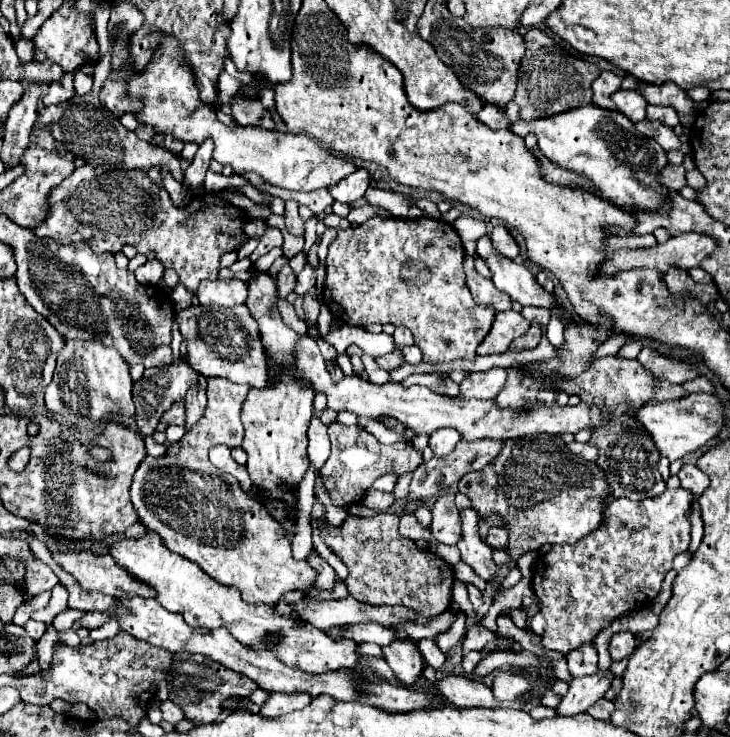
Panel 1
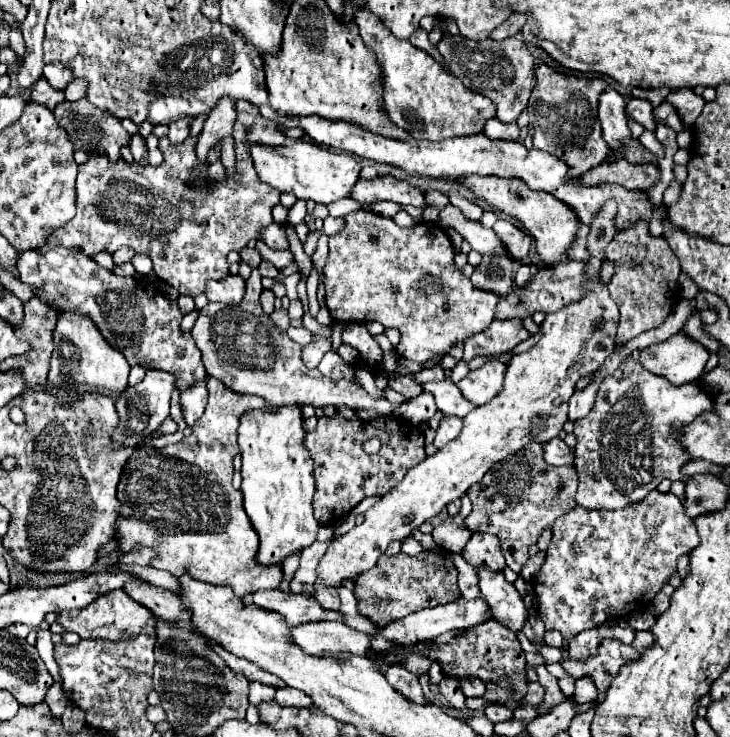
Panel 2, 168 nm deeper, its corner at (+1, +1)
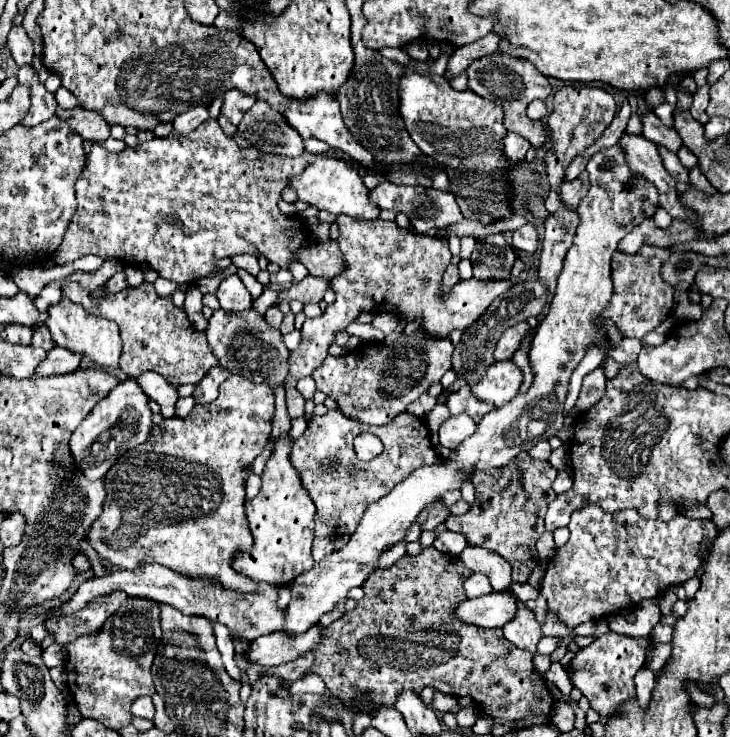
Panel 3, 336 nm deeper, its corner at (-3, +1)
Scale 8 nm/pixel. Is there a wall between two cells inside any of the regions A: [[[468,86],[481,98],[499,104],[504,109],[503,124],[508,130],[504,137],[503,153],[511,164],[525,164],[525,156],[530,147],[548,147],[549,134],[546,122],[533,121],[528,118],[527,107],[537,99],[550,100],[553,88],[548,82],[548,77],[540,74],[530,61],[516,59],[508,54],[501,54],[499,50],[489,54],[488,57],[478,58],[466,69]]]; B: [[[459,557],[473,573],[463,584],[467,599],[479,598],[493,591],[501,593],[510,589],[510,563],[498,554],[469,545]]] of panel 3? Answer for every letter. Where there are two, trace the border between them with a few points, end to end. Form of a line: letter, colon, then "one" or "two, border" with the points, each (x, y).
A: two, border (508, 132), (514, 131), (521, 135), (531, 146)
B: two, border (473, 573), (482, 573), (487, 578), (492, 591)

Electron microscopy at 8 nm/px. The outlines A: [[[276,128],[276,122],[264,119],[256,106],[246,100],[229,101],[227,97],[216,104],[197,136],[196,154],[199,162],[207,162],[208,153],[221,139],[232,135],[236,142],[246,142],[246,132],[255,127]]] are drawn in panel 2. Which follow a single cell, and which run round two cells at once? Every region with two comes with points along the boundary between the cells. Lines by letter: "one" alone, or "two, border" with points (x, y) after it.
A: two, border (235, 101), (236, 117), (231, 134)

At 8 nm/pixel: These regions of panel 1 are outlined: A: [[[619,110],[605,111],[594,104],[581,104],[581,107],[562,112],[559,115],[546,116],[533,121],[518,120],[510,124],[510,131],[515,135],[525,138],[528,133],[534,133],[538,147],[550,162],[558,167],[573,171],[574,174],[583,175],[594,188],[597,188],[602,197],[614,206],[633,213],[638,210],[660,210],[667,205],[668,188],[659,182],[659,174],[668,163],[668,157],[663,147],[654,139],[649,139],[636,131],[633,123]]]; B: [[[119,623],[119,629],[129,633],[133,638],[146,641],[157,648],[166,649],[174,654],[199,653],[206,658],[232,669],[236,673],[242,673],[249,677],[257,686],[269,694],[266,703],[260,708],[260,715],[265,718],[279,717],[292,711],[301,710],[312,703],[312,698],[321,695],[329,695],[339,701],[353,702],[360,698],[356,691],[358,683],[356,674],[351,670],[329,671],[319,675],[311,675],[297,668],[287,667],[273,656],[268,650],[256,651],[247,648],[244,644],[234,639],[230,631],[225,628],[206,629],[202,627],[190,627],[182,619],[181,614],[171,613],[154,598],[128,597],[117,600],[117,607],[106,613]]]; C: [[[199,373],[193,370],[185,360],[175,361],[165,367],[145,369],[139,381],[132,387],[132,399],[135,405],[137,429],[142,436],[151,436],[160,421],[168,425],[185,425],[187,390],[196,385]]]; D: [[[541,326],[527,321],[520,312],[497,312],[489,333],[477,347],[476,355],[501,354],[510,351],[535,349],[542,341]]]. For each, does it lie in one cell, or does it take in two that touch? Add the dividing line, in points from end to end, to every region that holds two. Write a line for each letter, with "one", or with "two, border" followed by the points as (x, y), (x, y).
A: one
B: two, border (271, 693), (274, 691), (282, 693), (307, 693), (311, 698)
C: two, border (184, 399), (177, 400), (160, 417), (161, 420)
D: two, border (531, 323), (522, 335), (510, 343), (510, 348)

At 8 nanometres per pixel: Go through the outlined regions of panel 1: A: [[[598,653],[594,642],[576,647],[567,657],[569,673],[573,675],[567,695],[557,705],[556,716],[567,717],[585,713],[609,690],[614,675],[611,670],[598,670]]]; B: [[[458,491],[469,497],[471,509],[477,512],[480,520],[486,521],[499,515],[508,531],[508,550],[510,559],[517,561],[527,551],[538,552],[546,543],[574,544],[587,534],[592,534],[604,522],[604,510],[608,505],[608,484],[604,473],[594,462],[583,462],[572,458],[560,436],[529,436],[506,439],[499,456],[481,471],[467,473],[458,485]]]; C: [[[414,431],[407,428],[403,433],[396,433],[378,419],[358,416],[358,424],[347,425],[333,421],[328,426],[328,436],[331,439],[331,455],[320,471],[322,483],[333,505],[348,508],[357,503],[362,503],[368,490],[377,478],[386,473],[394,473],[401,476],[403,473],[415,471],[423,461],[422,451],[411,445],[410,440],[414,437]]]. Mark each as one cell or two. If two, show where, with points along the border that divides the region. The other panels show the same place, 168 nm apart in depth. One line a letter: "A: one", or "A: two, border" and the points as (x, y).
A: two, border (598, 672), (585, 675), (573, 677)
B: one
C: two, border (357, 424), (384, 444), (390, 444), (399, 440), (409, 441)

